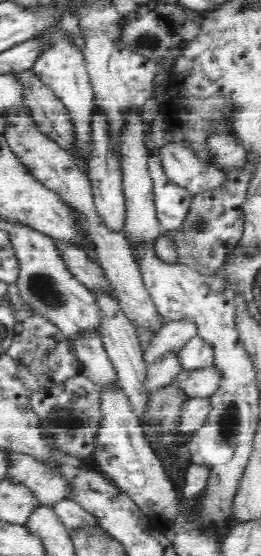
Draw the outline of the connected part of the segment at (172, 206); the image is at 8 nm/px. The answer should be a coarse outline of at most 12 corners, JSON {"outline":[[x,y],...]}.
{"outline":[[156,155],[148,160],[156,216],[179,227],[192,193],[173,183]]}

